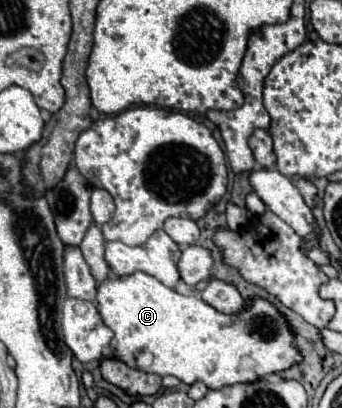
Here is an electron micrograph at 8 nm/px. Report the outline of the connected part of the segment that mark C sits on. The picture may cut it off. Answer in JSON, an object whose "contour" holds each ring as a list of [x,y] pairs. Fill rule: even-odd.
{"contour":[[[133,273],[125,277],[107,277],[97,285],[95,297],[97,311],[103,323],[115,333],[111,339],[111,353],[115,359],[125,365],[157,375],[175,375],[183,383],[193,385],[201,379],[209,389],[221,389],[235,383],[253,383],[263,375],[279,373],[293,363],[301,363],[301,353],[293,345],[293,333],[285,317],[265,299],[253,299],[249,309],[243,309],[237,315],[223,315],[211,305],[197,297],[181,295],[171,287],[165,287],[161,281],[147,273]]]}

